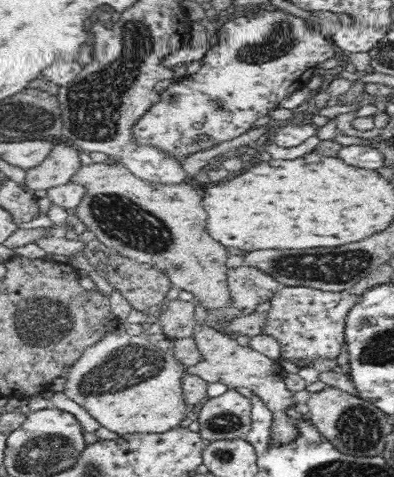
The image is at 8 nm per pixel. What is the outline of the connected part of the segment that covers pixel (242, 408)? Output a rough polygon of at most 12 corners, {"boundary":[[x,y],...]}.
{"boundary":[[228,389],[195,417],[206,443],[243,439],[252,426],[248,393]]}

